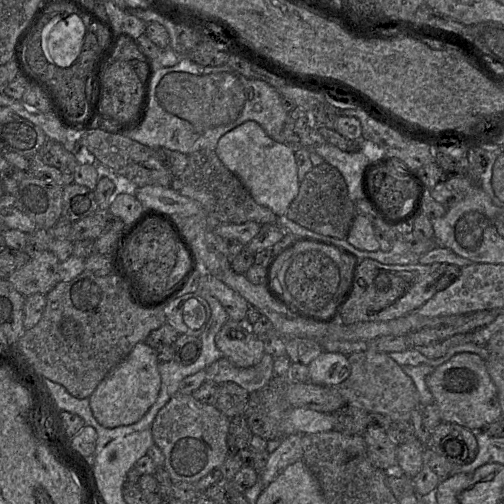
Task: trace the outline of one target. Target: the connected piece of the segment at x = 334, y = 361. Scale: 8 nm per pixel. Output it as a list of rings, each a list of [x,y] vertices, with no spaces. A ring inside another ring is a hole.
[[[325,351],[308,365],[308,369],[308,382],[337,388],[351,374],[348,356]]]

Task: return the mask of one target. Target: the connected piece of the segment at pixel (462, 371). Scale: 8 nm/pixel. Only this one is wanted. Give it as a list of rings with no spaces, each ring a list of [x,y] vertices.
[[[477,354],[454,355],[427,376],[426,384],[444,422],[455,423],[471,431],[481,431],[502,417],[497,388],[488,374],[485,360]]]

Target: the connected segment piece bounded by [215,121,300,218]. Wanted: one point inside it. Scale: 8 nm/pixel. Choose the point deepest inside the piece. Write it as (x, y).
(268, 170)

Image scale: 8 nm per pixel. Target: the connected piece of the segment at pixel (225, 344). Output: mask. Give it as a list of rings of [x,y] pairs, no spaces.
[[[231,319],[217,333],[215,343],[222,356],[240,368],[258,364],[265,353],[263,338],[255,335],[245,322]]]

